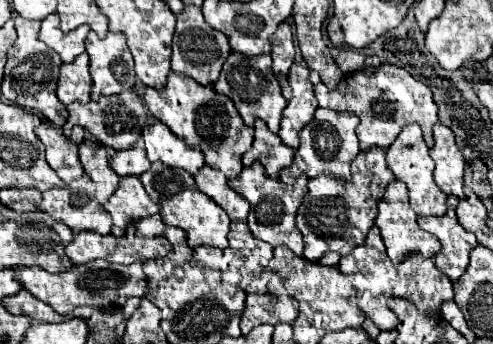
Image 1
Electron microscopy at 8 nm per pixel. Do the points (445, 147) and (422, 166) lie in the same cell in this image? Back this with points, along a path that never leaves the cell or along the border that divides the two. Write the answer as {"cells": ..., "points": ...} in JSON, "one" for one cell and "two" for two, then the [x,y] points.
{"cells":"two","points":[[429,148],[430,157],[432,157],[434,164],[434,183],[437,185],[437,188],[440,188],[441,192],[444,192],[445,196],[447,196]]}

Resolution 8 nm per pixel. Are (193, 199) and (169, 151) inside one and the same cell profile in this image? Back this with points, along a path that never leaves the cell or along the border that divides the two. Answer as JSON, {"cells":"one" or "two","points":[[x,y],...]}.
{"cells":"two","points":[[151,162],[161,161],[161,164],[167,165],[168,167],[179,167],[188,171],[188,173],[193,174]]}

